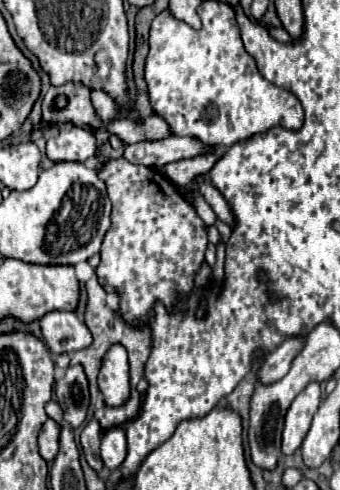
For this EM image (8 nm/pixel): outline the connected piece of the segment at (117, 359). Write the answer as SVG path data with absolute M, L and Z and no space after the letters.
M113 344L105 354L99 370L99 390L105 396L107 406L123 406L129 400L129 364L127 350L121 344Z

